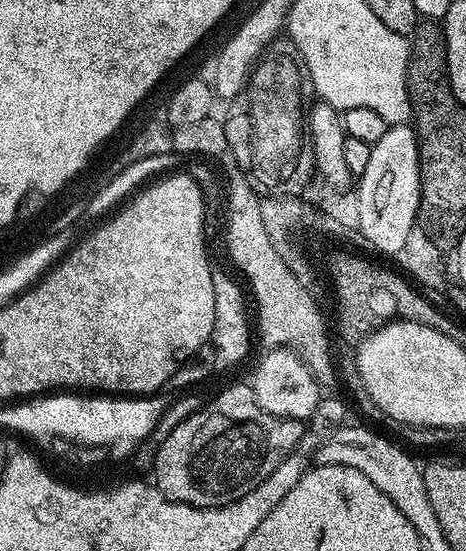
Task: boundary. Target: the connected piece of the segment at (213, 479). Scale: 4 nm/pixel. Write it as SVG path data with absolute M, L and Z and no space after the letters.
M249 384L230 385L164 439L155 455L152 477L169 501L217 509L264 483L283 459L298 449L303 432L303 422L264 411Z

